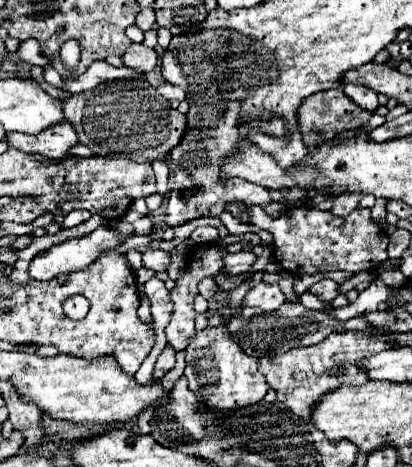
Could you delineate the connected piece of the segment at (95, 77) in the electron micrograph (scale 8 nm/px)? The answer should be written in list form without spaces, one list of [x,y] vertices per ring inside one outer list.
[[[96,61],[80,77],[66,79],[64,89],[70,93],[84,93],[96,89],[100,83],[118,79],[146,79],[146,75],[140,71],[132,71],[130,67],[112,67],[106,61]]]

